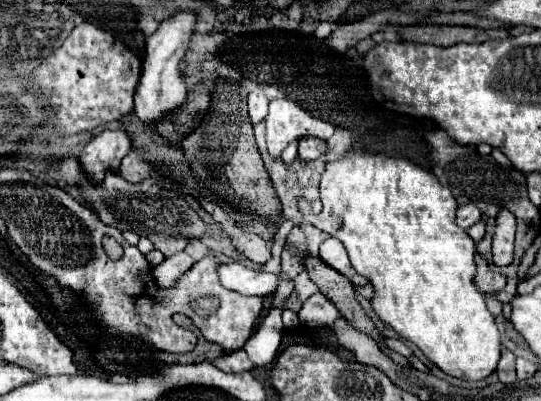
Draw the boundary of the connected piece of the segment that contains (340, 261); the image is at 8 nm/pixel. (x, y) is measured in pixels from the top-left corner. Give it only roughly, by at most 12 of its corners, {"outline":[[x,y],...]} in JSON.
{"outline":[[337,238],[321,244],[321,260],[347,276],[355,286],[369,280],[357,274]]}

